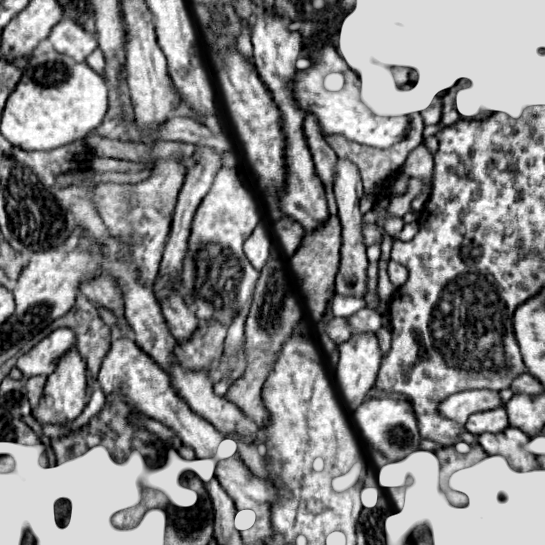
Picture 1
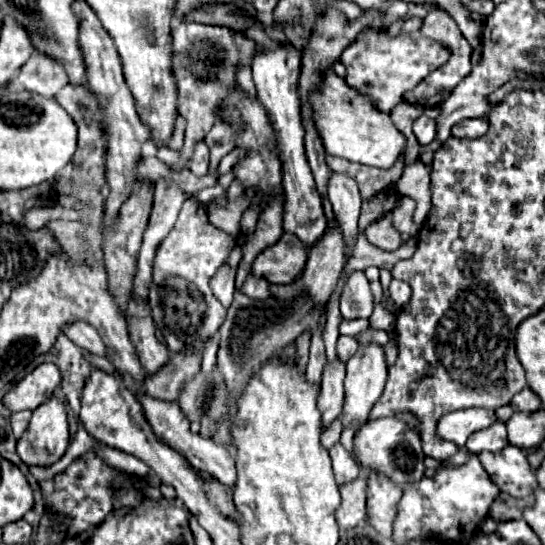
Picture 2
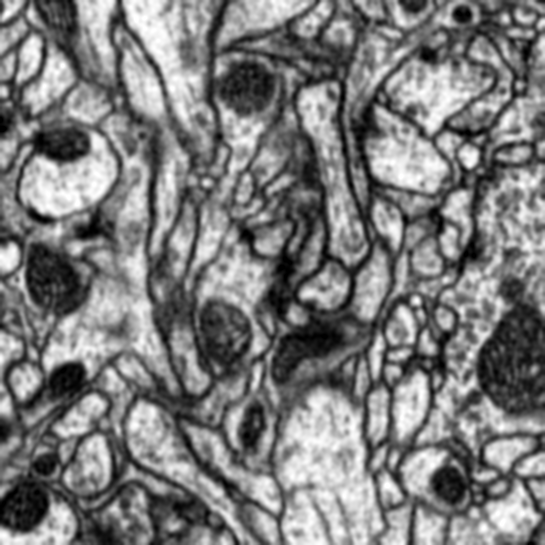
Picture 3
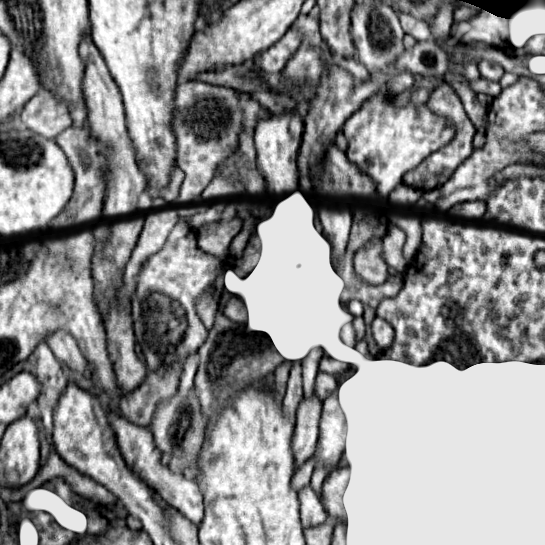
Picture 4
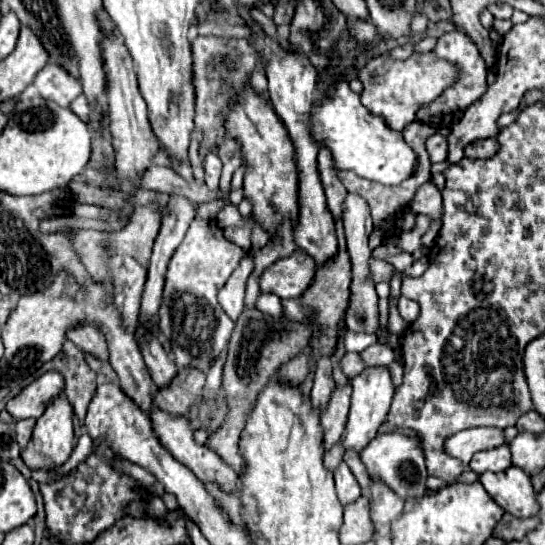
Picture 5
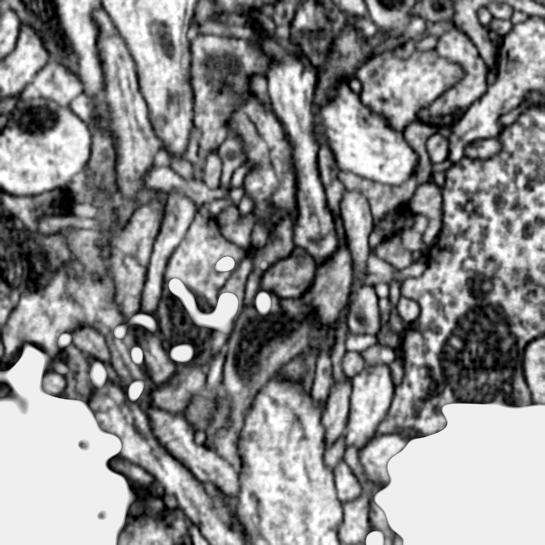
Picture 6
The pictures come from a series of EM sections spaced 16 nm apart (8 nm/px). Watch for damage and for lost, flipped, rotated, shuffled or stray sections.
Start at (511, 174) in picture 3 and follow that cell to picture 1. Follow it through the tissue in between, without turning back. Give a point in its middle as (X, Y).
(486, 239)

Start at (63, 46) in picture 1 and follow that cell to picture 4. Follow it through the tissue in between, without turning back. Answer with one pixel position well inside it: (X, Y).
(46, 115)

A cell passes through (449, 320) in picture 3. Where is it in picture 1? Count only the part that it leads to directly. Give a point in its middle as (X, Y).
(398, 275)

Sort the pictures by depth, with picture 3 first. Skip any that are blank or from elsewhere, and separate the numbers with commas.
3, 4, 2, 6, 5, 1

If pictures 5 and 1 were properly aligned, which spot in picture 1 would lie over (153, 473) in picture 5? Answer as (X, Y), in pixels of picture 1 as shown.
(170, 427)

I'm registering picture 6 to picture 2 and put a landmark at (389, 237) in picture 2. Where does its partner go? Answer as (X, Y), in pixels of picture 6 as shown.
(399, 254)

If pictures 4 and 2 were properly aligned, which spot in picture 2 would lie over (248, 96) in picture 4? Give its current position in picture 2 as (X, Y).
(242, 34)

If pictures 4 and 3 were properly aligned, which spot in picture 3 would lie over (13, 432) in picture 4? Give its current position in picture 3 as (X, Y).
(86, 445)

